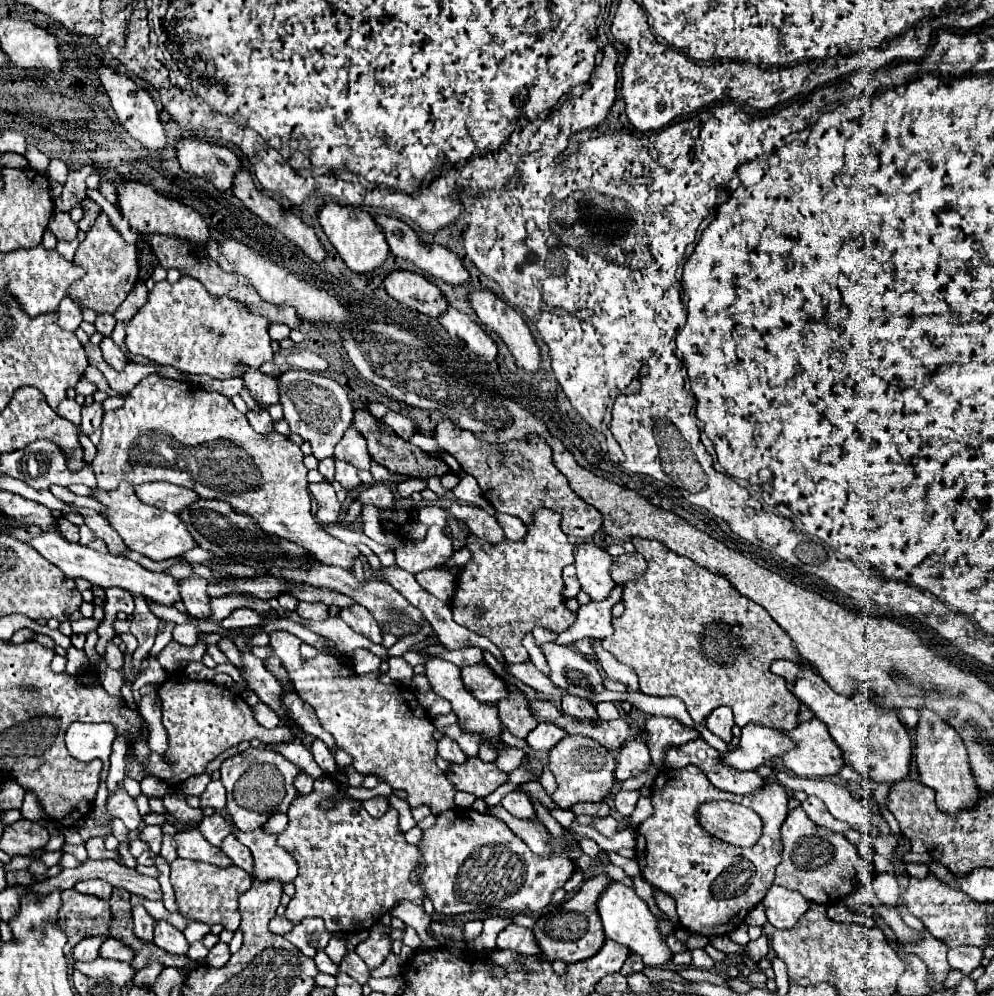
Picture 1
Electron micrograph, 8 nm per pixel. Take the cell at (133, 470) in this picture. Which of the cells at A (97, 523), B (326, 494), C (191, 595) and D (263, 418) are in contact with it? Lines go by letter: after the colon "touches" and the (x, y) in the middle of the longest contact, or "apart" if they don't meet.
A: apart
B: touches (318, 522)
C: apart
D: touches (254, 429)

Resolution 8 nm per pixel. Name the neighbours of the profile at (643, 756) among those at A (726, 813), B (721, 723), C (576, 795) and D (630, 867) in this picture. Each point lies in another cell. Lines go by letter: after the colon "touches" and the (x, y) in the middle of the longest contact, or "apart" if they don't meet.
A: apart
B: apart
C: touches (615, 766)
D: apart

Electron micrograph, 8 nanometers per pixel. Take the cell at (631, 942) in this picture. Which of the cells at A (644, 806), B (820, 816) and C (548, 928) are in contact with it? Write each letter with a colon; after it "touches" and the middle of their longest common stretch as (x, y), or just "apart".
A: apart
B: apart
C: touches (598, 910)

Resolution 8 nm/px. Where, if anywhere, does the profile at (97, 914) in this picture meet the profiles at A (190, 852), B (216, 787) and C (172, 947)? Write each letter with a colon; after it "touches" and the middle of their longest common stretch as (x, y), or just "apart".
A: apart
B: apart
C: apart

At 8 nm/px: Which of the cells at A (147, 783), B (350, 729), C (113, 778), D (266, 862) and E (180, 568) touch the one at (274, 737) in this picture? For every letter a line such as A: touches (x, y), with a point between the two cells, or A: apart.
A: touches (158, 779)
B: apart
C: touches (126, 761)
D: apart
E: apart

